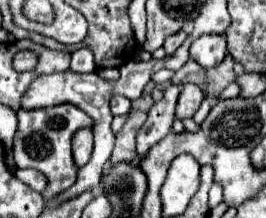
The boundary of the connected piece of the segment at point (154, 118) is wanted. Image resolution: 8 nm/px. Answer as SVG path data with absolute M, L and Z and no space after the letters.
M176 84L168 86L164 90L164 98L148 110L148 120L136 134L136 146L138 146L140 160L146 158L146 152L172 130L174 106L176 106L178 94L180 94L180 86Z

